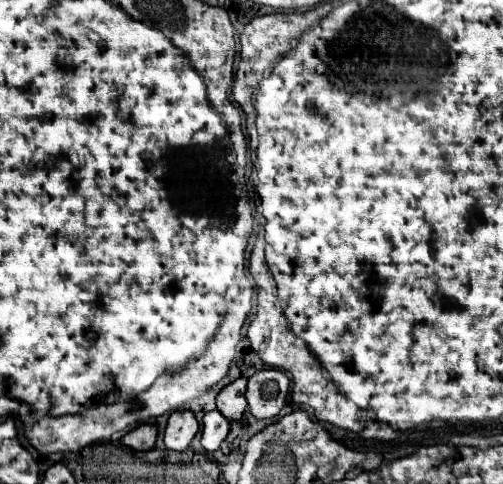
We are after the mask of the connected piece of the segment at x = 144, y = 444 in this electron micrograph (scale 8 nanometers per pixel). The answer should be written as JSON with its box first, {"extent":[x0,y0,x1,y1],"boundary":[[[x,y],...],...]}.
{"extent":[120,425,156,451],"boundary":[[[140,425],[140,427],[132,429],[130,433],[126,433],[120,439],[120,443],[126,445],[128,449],[134,449],[134,451],[148,451],[156,443],[156,427],[154,425]]]}

